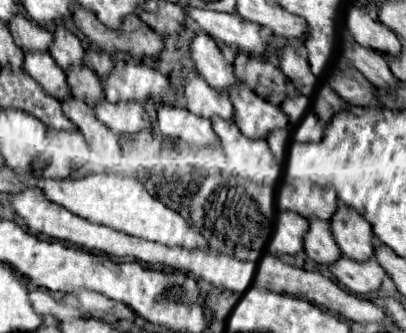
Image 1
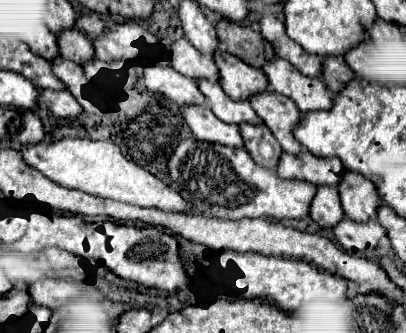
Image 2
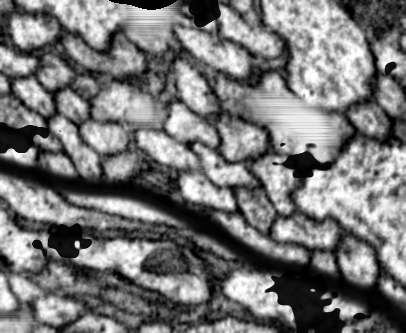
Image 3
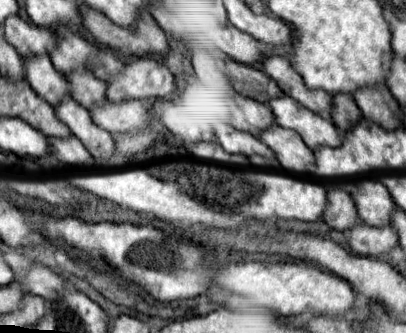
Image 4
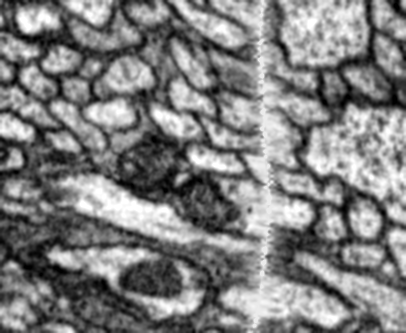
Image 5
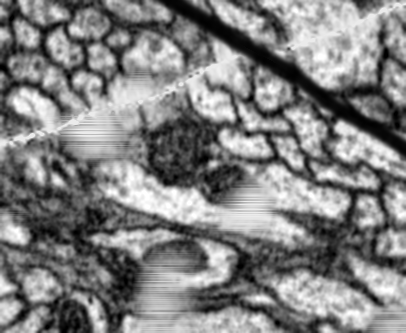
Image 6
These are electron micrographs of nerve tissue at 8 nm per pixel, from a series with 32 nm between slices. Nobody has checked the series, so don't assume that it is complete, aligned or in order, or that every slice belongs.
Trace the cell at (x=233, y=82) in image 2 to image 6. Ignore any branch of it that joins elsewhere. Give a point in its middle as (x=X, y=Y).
(x=270, y=92)

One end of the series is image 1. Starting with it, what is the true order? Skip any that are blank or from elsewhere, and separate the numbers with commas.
1, 2, 3, 4, 5, 6

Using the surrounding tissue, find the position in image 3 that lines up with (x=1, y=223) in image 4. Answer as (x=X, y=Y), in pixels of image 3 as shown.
(x=5, y=246)

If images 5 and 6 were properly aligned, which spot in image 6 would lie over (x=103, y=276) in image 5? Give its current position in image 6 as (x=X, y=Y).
(x=126, y=253)

